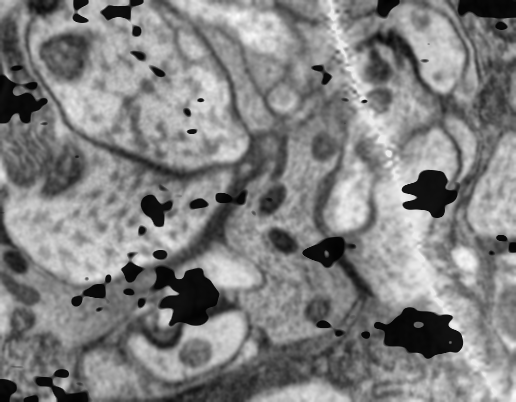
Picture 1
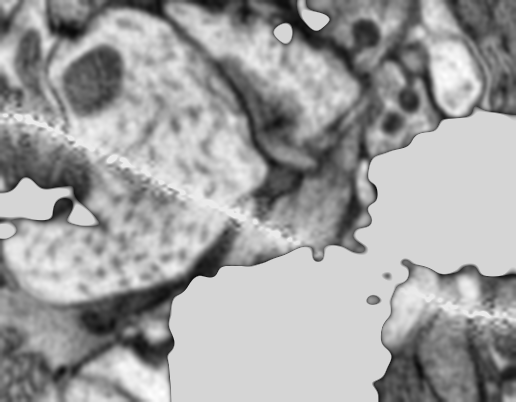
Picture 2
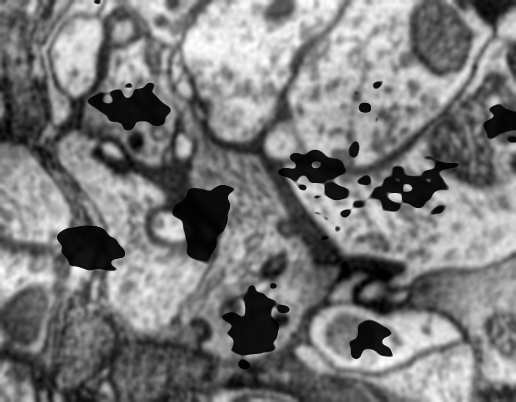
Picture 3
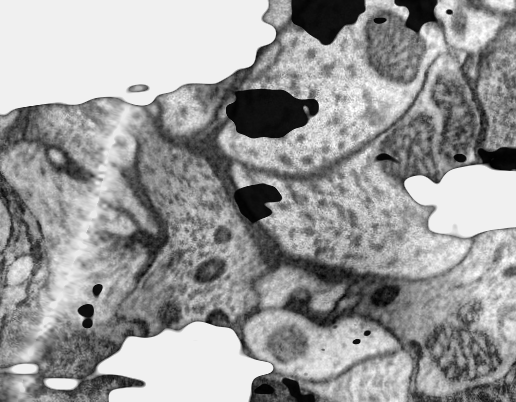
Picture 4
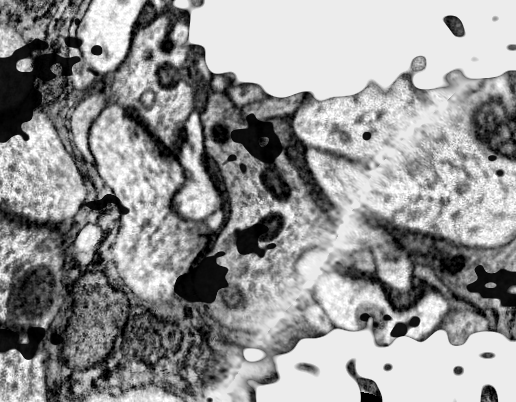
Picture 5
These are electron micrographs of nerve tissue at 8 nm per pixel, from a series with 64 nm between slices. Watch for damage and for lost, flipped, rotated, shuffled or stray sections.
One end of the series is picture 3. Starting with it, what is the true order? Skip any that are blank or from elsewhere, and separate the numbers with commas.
3, 4, 2, 5, 1

